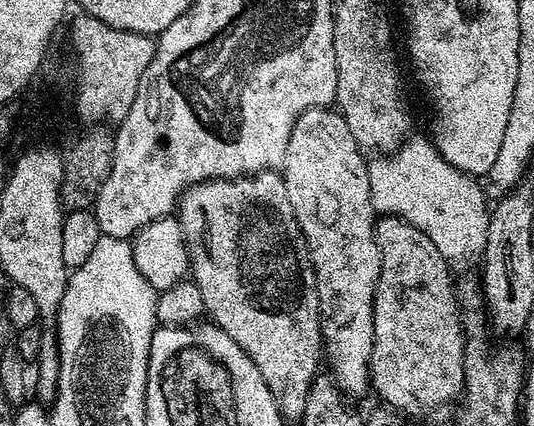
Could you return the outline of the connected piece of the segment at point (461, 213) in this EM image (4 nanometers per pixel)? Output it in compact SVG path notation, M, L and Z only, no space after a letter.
M414 145L414 149L406 149L406 153L400 151L400 154L402 157L398 157L398 161L378 161L378 165L374 165L374 189L370 192L370 202L374 204L375 214L402 217L420 227L420 231L424 231L424 235L436 243L440 255L447 262L455 263L473 253L481 254L486 242L488 209L482 206L482 193L477 189L477 184L473 180L458 181L454 173L446 173L446 177L442 177L442 185L434 185L434 189L430 189L430 149L426 149L426 145L418 149L418 145Z

